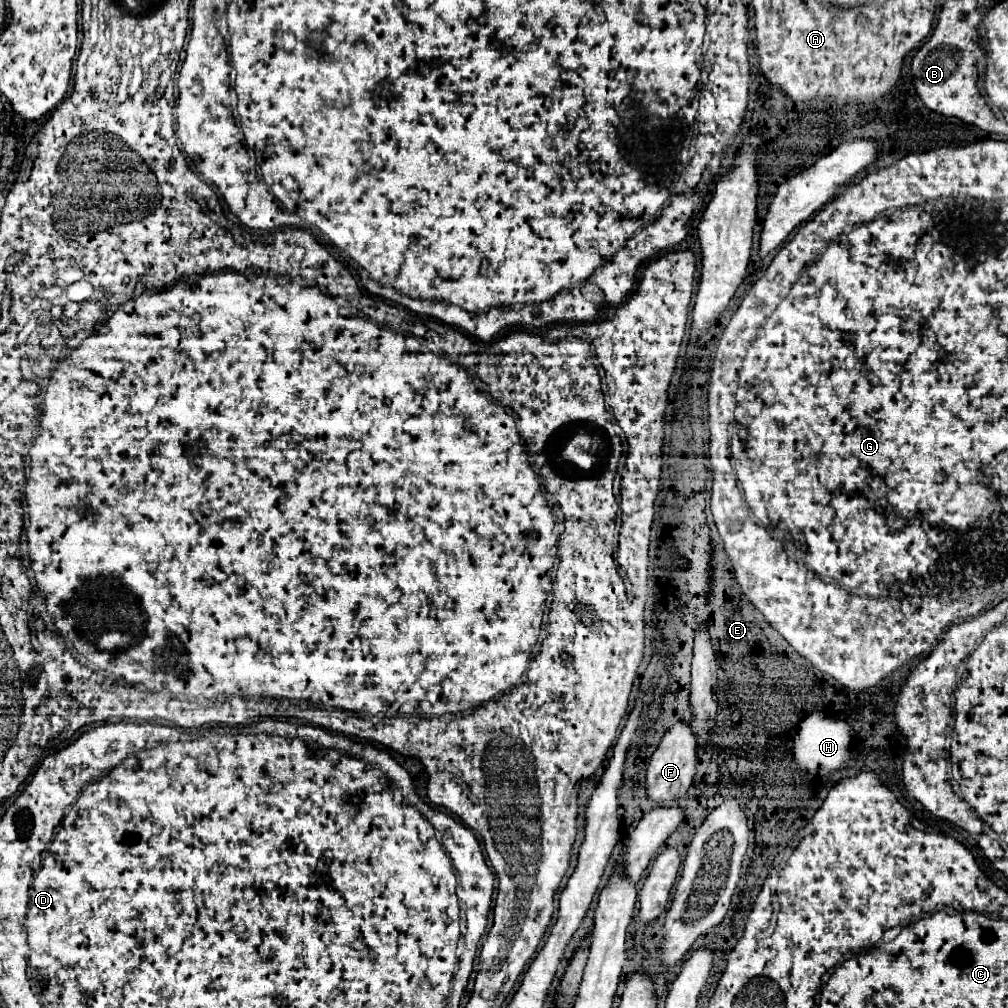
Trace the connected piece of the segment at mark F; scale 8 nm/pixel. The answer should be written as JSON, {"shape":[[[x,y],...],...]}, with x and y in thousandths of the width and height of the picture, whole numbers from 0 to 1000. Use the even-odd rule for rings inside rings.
{"shape":[[[671,718],[663,724],[647,748],[647,754],[641,764],[641,788],[647,796],[657,800],[659,796],[677,792],[687,780],[687,772],[690,766],[690,734],[683,722],[683,718]]]}

